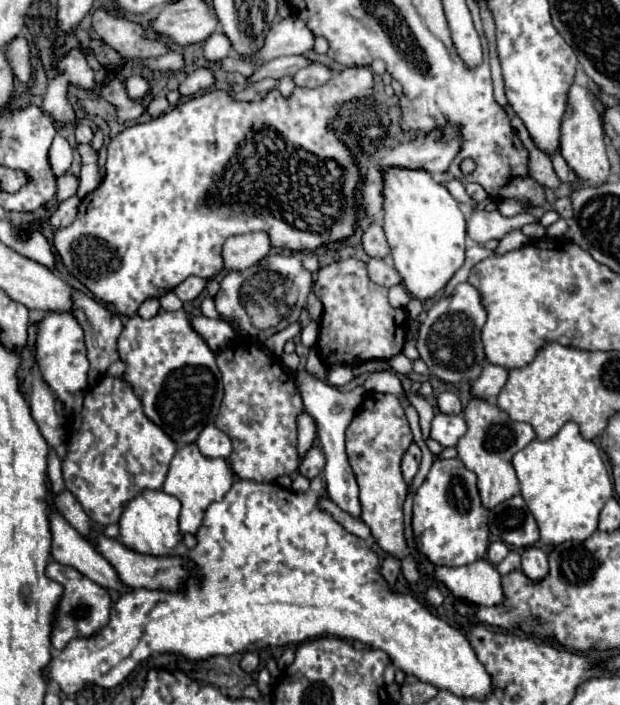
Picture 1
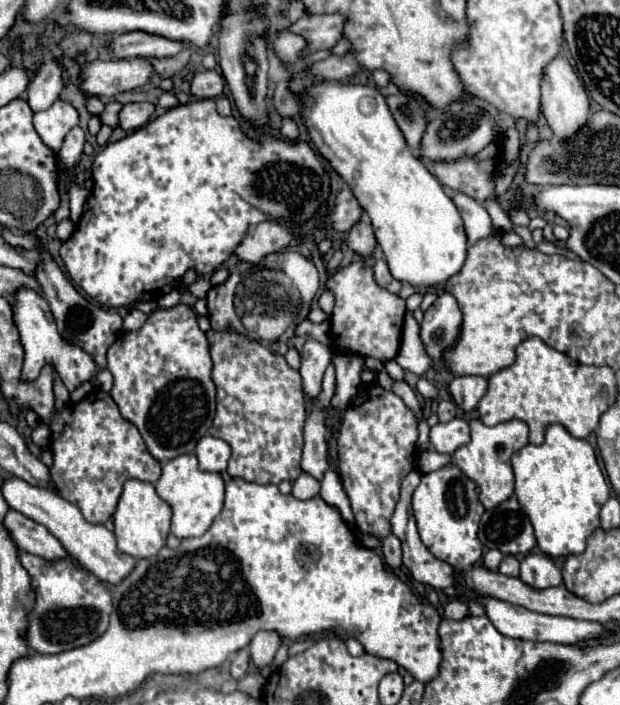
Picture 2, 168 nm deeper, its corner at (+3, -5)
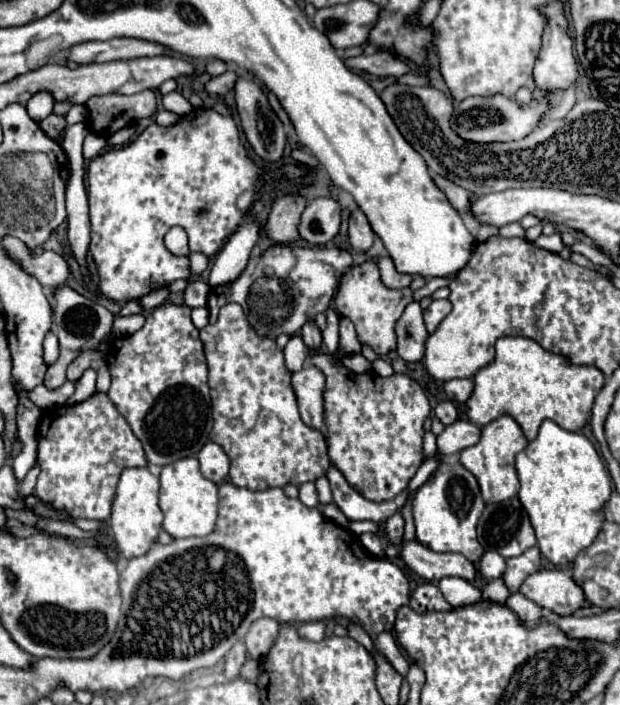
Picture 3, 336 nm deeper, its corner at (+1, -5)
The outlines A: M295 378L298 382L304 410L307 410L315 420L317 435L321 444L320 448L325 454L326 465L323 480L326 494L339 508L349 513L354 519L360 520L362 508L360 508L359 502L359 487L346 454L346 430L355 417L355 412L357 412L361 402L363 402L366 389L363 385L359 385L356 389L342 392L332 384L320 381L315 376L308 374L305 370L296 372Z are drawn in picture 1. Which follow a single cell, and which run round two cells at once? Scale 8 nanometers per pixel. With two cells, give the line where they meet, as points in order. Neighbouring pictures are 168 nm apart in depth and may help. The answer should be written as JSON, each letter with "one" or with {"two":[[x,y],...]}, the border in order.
{"A":"one"}

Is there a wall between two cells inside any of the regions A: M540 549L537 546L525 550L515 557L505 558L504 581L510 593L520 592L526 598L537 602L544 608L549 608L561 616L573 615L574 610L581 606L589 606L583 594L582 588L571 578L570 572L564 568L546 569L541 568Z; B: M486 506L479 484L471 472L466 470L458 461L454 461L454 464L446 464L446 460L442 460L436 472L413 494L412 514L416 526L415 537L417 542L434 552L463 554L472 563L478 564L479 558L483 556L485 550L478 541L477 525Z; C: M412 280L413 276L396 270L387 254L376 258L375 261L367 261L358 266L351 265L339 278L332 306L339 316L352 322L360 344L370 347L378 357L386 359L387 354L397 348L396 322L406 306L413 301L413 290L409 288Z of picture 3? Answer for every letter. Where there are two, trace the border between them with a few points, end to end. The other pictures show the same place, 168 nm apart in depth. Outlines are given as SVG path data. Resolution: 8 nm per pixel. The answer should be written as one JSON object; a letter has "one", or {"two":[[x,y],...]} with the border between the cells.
{"A":{"two":[[541,568],[532,572],[517,587],[518,591]]},"B":"one","C":{"two":[[376,260],[379,278],[387,287],[408,287]]}}

